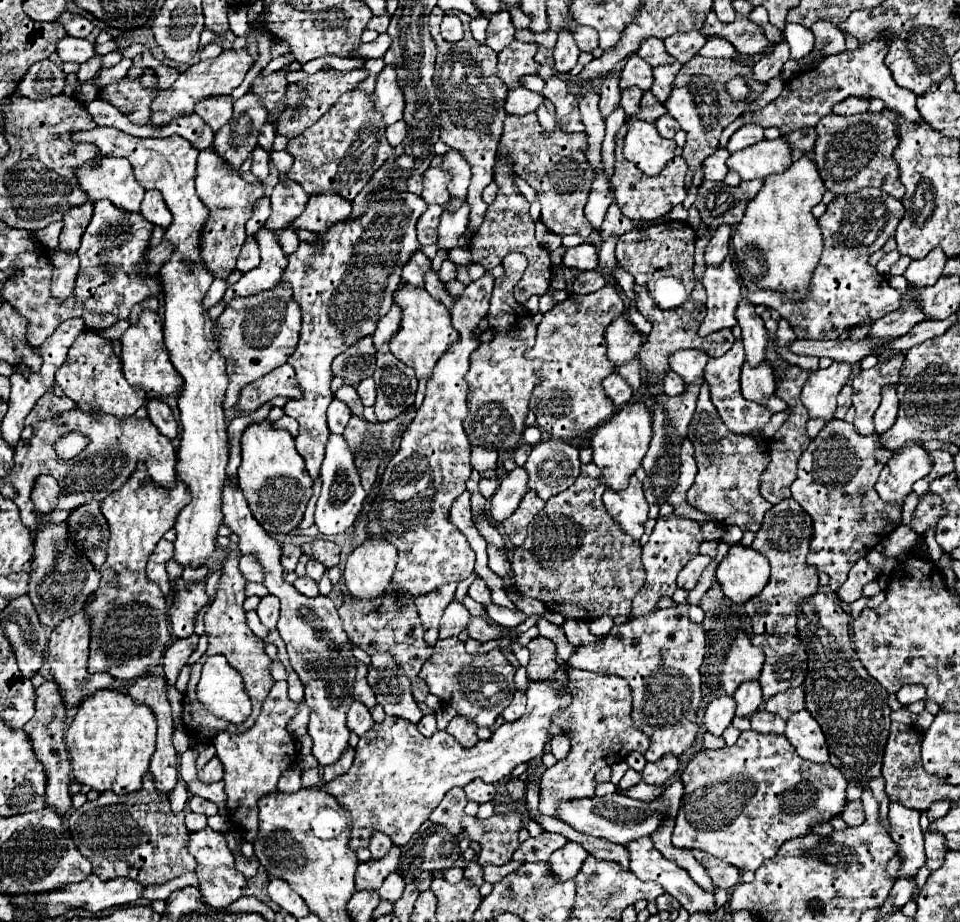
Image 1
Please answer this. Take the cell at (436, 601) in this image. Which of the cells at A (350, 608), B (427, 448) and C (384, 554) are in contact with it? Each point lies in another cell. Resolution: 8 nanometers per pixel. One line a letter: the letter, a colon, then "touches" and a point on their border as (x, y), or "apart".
A: touches (421, 625)
B: touches (435, 589)
C: apart

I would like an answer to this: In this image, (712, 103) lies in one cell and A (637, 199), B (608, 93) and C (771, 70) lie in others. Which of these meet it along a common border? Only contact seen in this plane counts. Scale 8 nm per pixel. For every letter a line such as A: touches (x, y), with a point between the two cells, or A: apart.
A: touches (686, 171)
B: apart
C: touches (754, 79)

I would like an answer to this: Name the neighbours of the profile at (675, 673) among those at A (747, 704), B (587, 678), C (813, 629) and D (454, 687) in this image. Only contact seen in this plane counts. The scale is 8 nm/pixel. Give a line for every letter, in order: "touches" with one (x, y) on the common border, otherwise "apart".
A: apart
B: touches (631, 695)
C: apart
D: apart

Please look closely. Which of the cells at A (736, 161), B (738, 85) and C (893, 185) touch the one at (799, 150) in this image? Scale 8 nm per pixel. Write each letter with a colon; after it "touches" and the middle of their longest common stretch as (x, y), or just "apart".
A: touches (790, 147)
B: apart
C: touches (816, 137)

